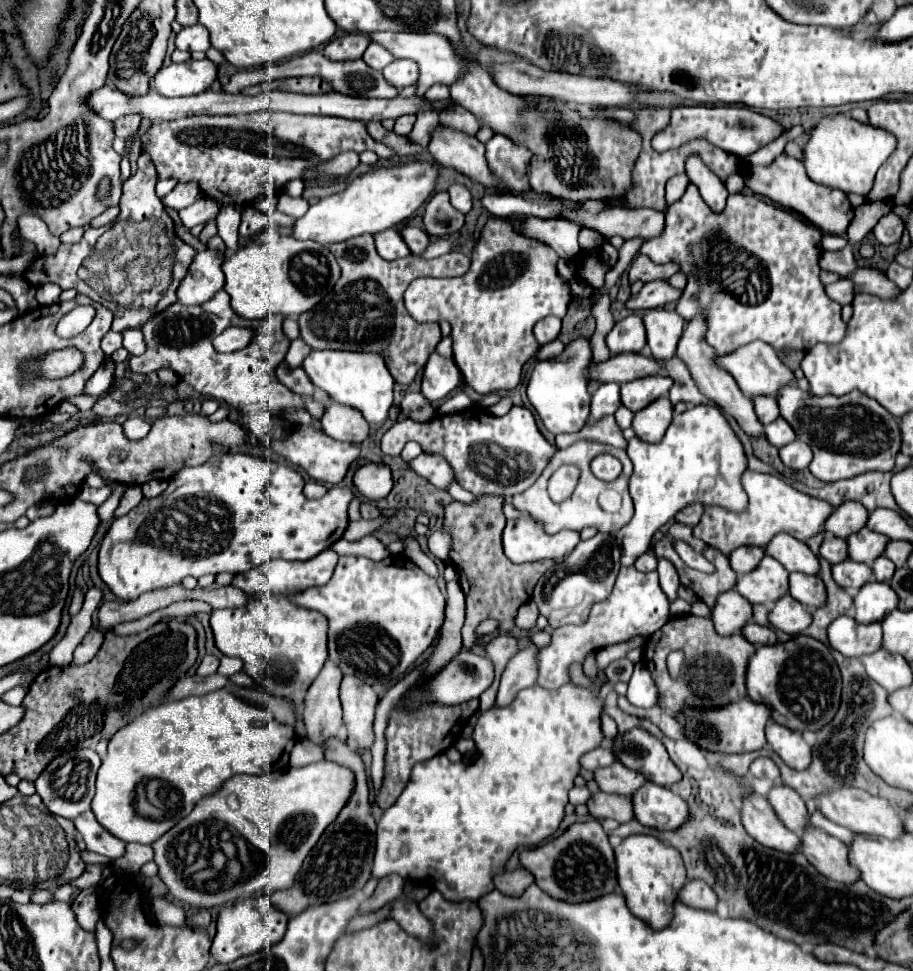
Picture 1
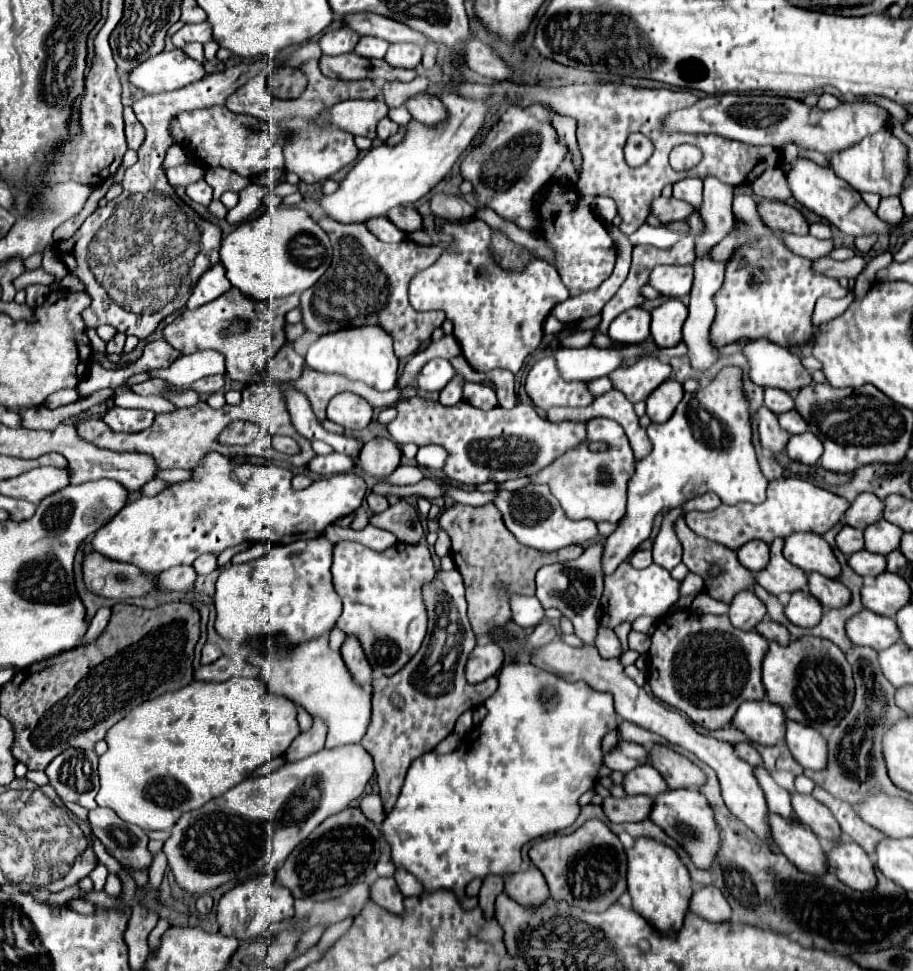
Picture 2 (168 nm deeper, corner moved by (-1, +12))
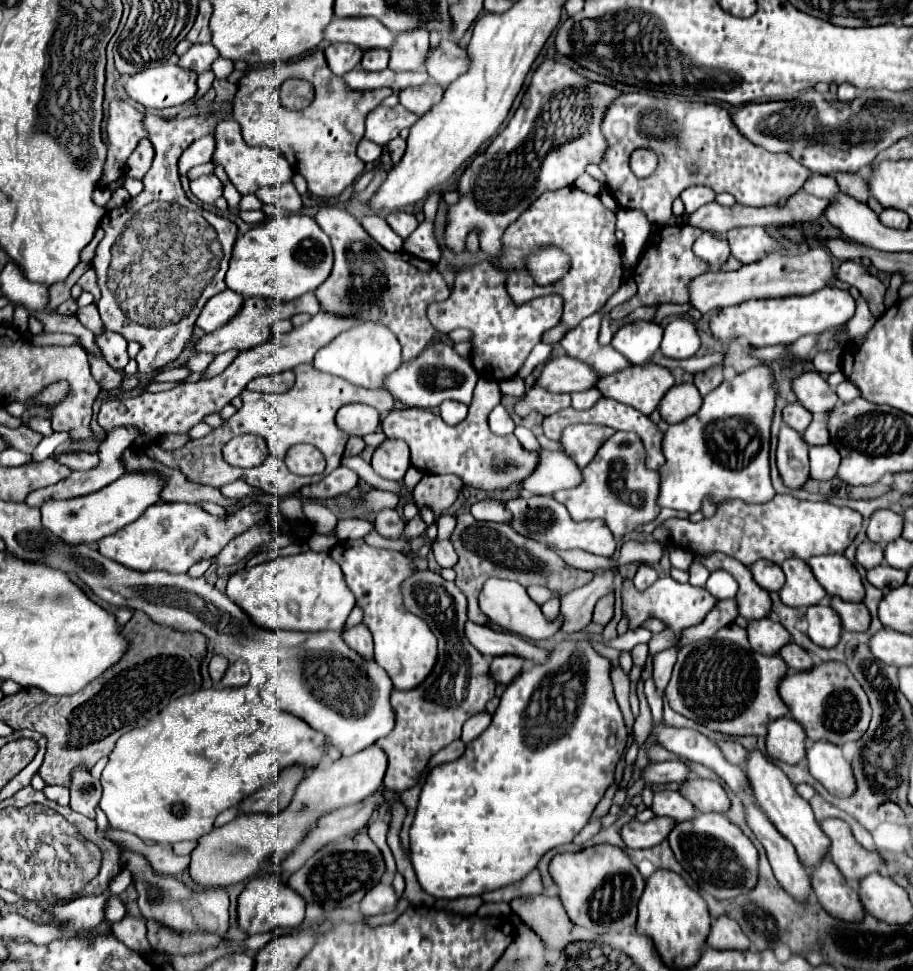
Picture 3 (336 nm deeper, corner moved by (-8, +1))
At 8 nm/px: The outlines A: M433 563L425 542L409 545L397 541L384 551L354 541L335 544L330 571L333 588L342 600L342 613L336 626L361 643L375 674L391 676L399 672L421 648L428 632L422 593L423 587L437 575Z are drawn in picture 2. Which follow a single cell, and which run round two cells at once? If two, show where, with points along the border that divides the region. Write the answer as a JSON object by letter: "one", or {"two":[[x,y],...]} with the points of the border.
{"A":"one"}

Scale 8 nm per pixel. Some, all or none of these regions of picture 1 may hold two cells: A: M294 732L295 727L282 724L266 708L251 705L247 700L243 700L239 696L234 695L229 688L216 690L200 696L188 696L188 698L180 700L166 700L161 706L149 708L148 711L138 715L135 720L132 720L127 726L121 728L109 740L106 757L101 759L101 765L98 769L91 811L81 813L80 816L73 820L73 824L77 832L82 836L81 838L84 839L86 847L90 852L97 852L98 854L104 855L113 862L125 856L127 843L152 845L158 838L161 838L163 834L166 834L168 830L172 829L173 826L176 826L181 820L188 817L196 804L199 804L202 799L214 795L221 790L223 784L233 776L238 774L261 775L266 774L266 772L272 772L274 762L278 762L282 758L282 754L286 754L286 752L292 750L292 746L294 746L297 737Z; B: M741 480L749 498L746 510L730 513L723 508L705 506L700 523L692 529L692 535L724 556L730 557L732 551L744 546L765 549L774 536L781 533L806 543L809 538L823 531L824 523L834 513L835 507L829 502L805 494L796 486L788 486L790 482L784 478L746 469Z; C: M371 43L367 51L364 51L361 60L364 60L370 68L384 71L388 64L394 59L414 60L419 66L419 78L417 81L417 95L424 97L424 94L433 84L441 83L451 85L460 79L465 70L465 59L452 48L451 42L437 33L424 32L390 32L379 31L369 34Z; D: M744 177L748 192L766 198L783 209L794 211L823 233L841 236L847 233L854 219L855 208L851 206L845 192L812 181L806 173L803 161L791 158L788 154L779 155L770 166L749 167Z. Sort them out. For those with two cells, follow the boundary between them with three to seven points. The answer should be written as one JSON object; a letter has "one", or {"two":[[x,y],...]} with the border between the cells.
{"A":{"two":[[90,811],[108,831],[126,843]]},"B":"one","C":{"two":[[371,42],[374,41],[382,45],[394,58]]},"D":"one"}

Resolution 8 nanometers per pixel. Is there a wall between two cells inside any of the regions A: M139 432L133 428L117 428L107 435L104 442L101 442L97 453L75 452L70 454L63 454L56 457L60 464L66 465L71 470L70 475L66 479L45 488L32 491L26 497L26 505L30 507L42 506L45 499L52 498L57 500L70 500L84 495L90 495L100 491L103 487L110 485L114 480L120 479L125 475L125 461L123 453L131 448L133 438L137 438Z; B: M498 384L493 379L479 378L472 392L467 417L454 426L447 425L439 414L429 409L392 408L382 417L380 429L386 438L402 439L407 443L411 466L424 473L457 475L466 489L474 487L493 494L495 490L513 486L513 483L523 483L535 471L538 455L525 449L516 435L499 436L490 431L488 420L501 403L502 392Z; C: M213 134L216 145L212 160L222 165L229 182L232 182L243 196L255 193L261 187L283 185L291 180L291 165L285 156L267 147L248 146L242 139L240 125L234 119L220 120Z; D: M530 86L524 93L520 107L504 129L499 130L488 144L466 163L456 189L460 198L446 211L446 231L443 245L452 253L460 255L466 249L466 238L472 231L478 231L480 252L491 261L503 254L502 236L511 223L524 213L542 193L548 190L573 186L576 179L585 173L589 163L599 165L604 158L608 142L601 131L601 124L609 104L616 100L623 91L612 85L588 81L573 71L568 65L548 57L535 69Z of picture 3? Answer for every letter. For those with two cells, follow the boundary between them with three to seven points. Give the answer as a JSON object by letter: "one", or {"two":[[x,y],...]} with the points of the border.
{"A":{"two":[[97,453],[98,461],[94,466],[88,470],[71,472]]},"B":"one","C":"one","D":"one"}

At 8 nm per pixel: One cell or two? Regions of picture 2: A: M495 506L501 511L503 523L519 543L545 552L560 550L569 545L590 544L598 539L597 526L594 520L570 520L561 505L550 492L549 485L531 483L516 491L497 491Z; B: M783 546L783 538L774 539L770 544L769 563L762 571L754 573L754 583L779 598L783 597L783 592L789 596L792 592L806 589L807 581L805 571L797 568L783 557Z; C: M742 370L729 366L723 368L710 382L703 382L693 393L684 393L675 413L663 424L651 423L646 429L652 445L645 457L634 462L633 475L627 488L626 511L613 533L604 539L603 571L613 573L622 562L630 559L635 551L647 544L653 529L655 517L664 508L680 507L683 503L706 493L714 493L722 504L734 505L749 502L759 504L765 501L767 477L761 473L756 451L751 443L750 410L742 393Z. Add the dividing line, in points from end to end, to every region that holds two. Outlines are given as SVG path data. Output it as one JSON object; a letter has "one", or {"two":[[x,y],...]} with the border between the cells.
{"A":"one","B":"one","C":"one"}

